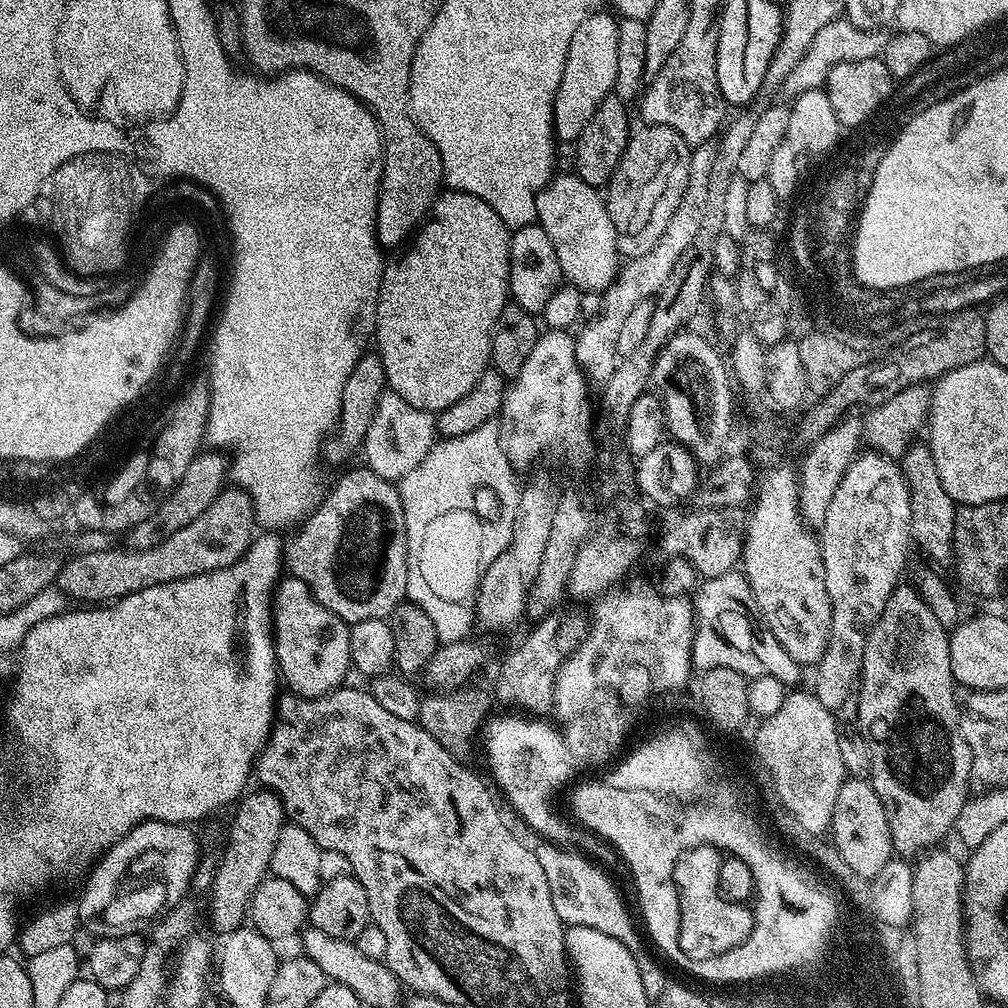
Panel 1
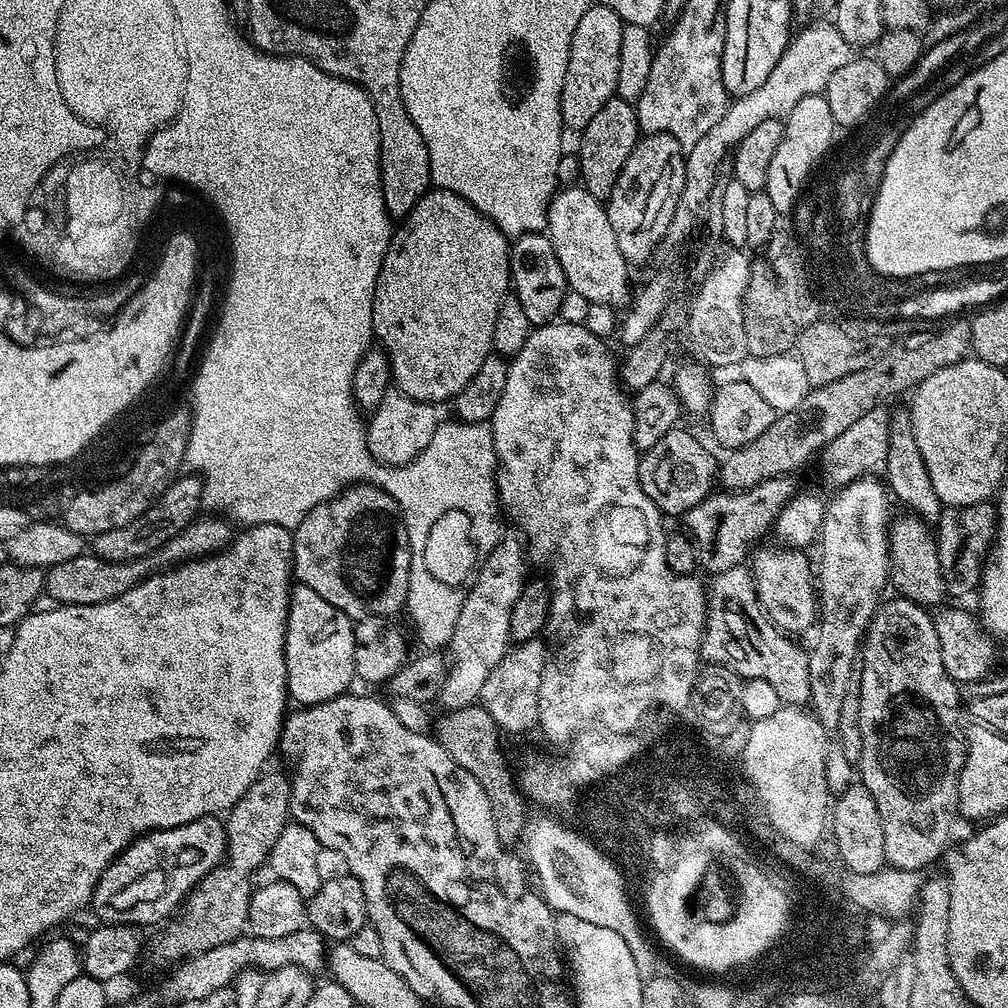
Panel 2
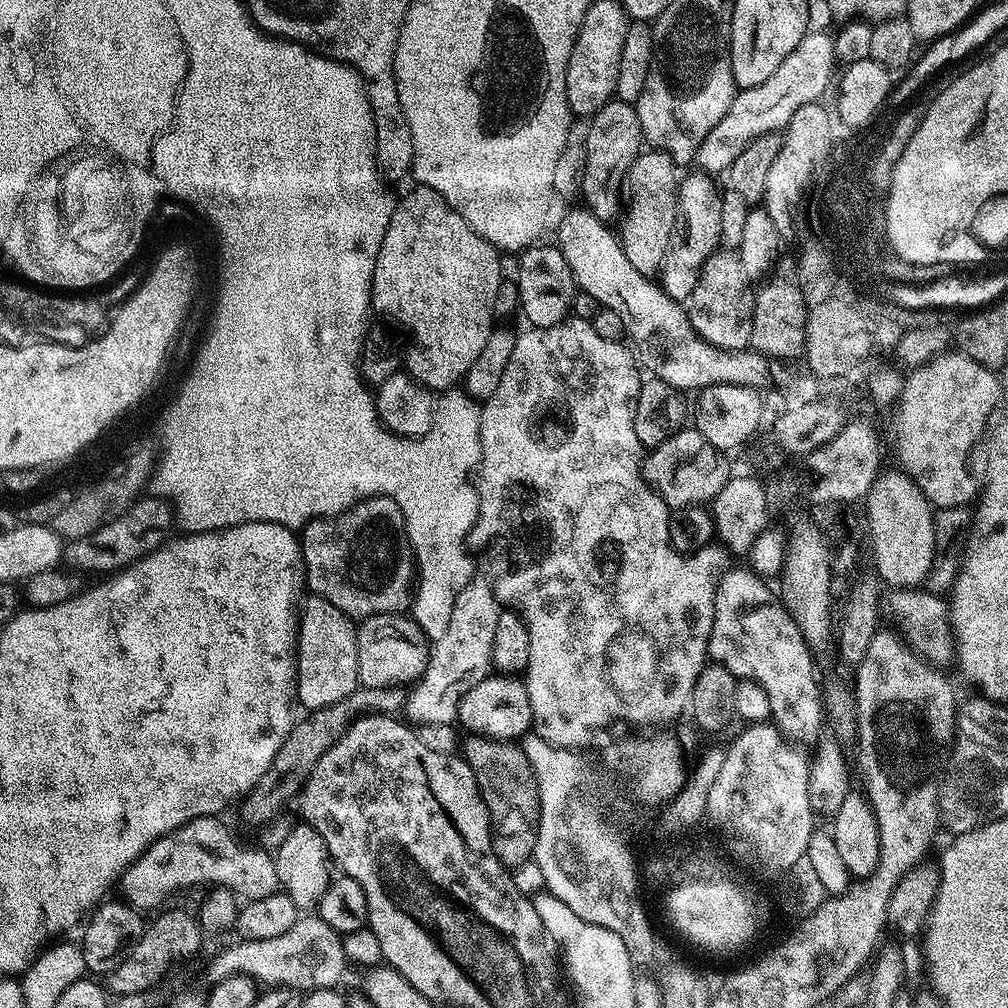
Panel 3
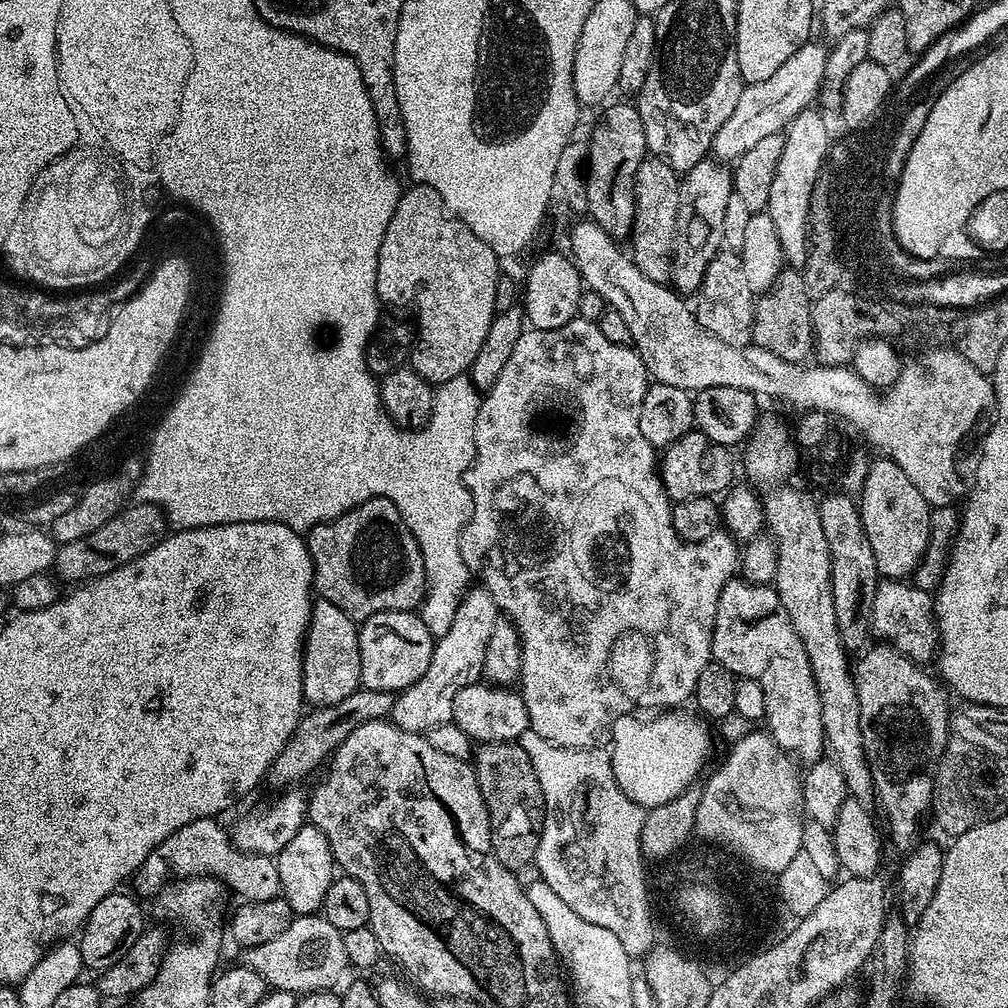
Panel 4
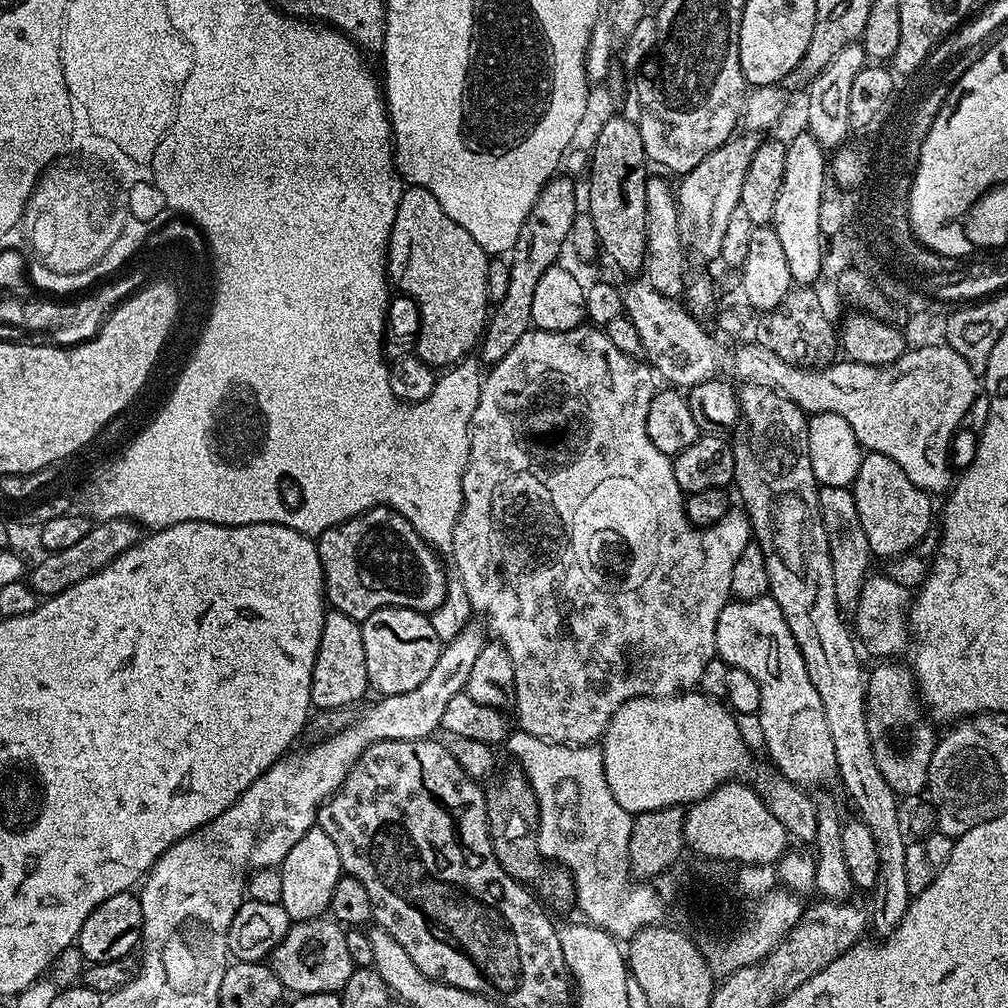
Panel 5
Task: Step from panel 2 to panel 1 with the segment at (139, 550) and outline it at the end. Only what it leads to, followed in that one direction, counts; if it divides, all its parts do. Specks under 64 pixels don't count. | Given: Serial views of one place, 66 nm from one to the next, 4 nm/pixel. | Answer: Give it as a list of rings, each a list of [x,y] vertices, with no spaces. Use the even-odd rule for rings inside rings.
[[[201,450],[194,458],[194,462],[190,462],[182,482],[178,482],[175,490],[160,503],[158,510],[154,510],[150,514],[150,518],[138,522],[138,526],[134,526],[127,532],[127,547],[150,550],[154,546],[158,546],[158,542],[166,542],[166,538],[170,538],[170,534],[175,534],[176,531],[190,526],[190,522],[194,522],[194,518],[198,518],[198,514],[202,514],[202,510],[206,510],[206,506],[210,506],[210,502],[214,502],[214,498],[218,498],[218,494],[225,487],[229,476],[230,472],[226,467],[225,457],[219,451]]]

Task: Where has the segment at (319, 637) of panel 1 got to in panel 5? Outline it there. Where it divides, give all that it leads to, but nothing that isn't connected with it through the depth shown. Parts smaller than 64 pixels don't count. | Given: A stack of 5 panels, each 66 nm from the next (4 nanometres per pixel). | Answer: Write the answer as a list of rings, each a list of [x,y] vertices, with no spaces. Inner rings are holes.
[[[329,611],[324,618],[322,638],[318,642],[318,654],[314,658],[314,674],[310,694],[312,708],[350,708],[359,705],[364,695],[369,695],[366,674],[366,649],[362,646],[362,630],[359,623],[346,614]]]

